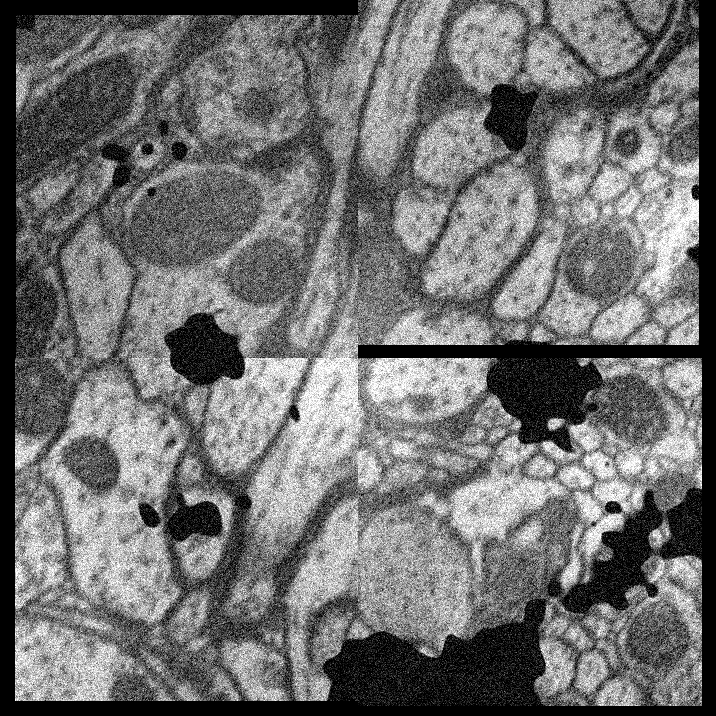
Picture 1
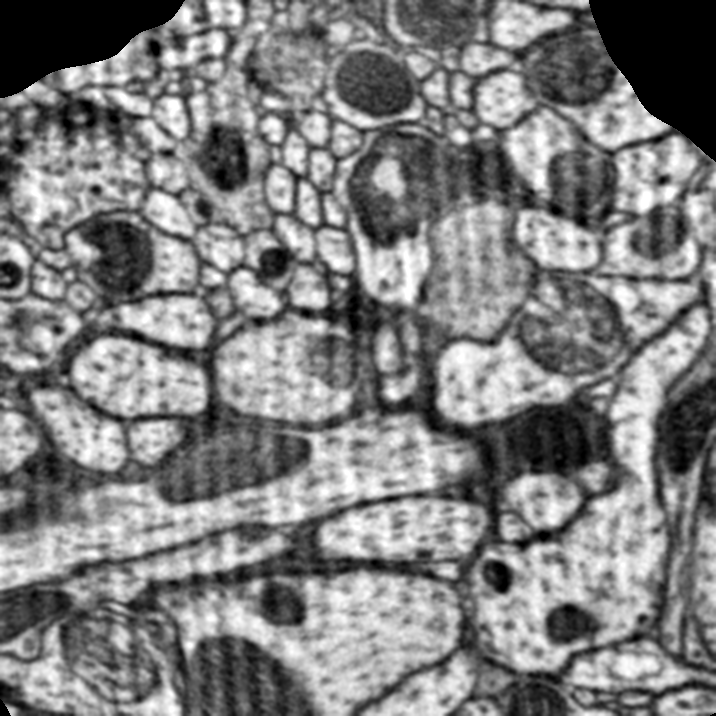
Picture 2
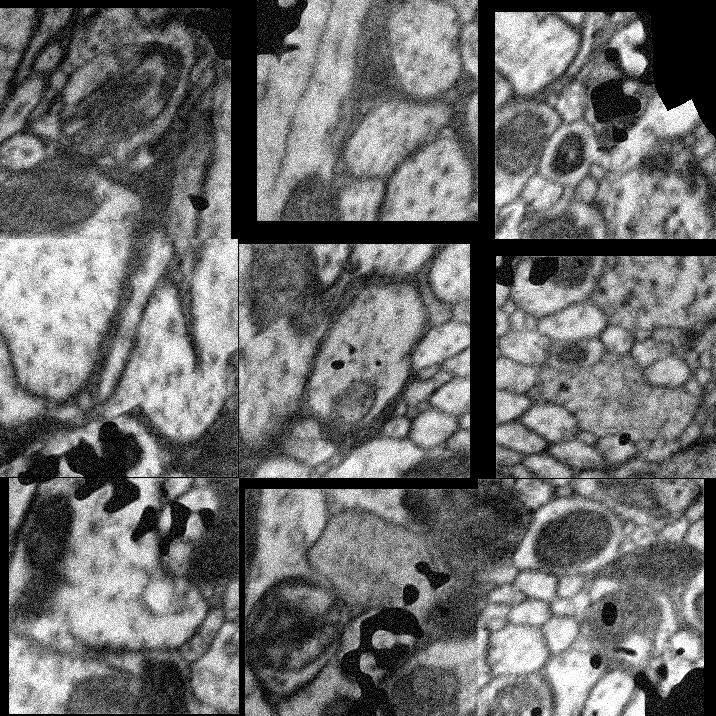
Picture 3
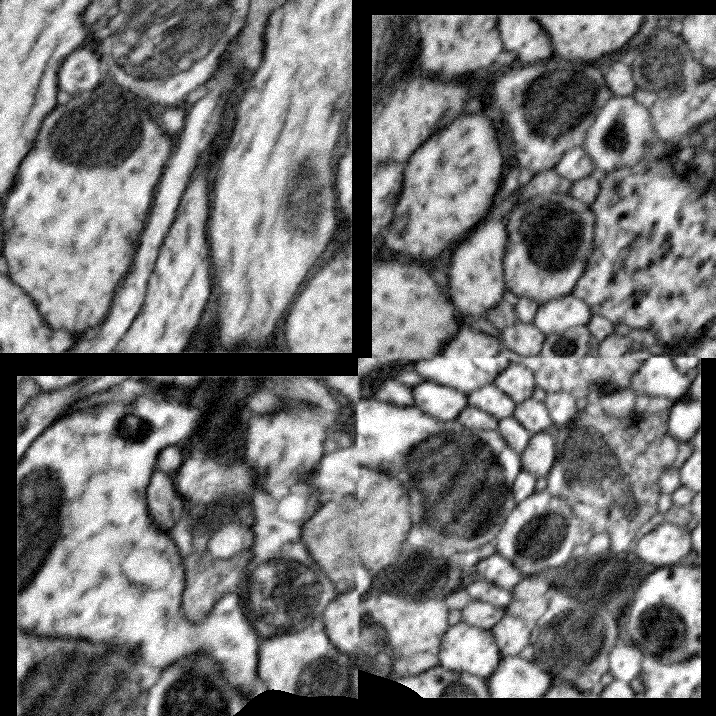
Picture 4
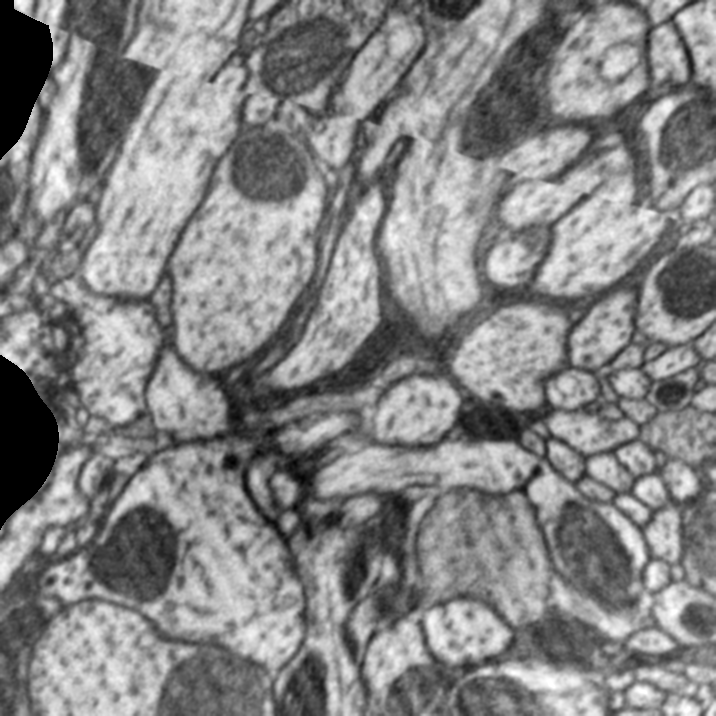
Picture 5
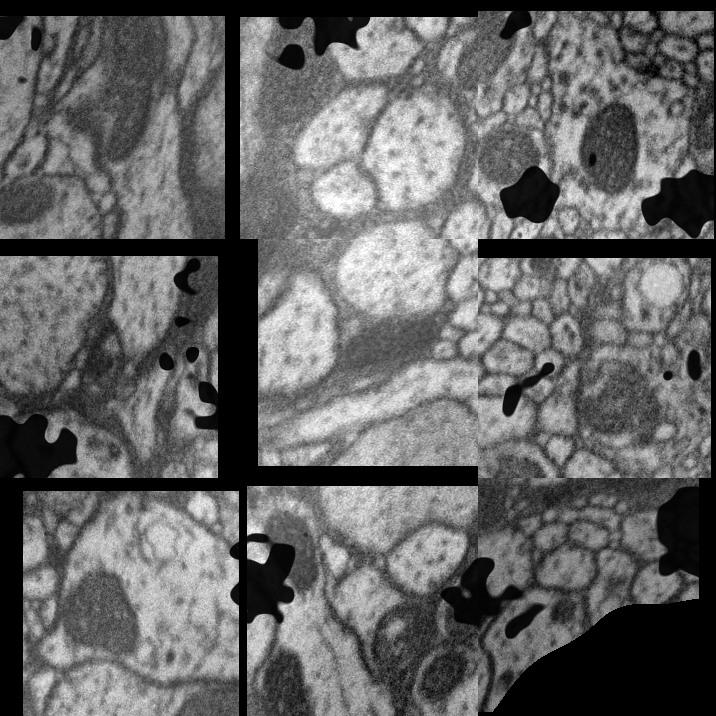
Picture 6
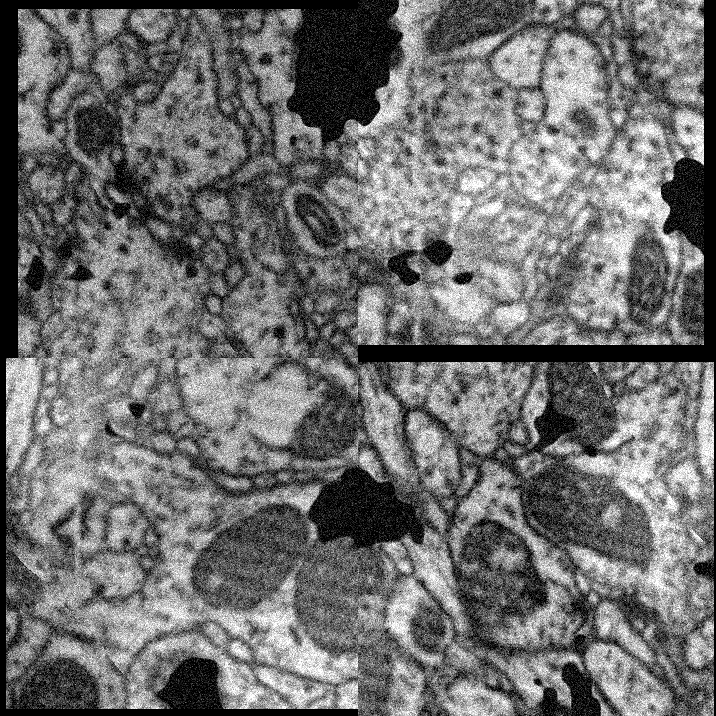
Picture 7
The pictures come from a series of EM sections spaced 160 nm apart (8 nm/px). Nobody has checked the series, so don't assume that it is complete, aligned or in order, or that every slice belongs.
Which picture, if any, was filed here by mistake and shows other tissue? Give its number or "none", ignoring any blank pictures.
7

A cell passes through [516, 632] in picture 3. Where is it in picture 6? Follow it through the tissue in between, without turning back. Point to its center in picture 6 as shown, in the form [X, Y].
[570, 568]

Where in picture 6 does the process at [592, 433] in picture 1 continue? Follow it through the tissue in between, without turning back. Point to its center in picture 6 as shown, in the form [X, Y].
[529, 332]

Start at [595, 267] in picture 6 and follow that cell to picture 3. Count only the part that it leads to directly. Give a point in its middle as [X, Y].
[672, 372]

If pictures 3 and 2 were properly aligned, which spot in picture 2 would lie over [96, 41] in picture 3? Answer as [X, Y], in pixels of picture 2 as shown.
[66, 692]

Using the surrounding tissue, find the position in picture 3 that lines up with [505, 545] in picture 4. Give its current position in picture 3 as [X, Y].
[525, 552]

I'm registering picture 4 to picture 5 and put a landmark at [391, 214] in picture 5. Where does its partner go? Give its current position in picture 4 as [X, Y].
[233, 147]

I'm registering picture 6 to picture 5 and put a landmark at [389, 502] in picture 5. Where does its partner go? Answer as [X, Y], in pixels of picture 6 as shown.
[295, 491]

